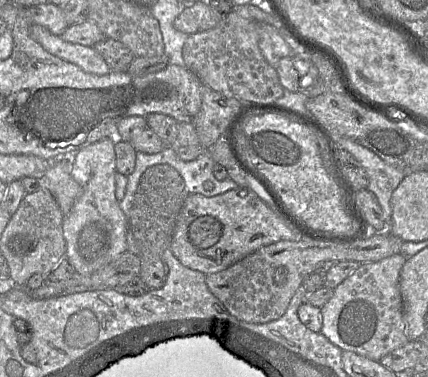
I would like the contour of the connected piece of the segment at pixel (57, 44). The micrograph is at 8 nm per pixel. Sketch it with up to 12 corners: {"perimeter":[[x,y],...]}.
{"perimeter":[[31,24],[32,37],[50,54],[87,73],[111,69],[93,46],[83,46]]}

